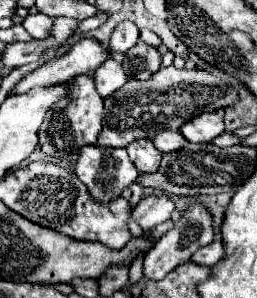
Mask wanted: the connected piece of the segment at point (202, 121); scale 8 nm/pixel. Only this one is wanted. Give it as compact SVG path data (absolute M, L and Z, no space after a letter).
M218 112L200 114L194 120L190 120L188 124L184 124L180 128L180 132L184 134L184 138L188 142L204 144L204 142L210 142L212 138L216 138L216 136L220 136L224 132L224 120L222 120L222 116Z

